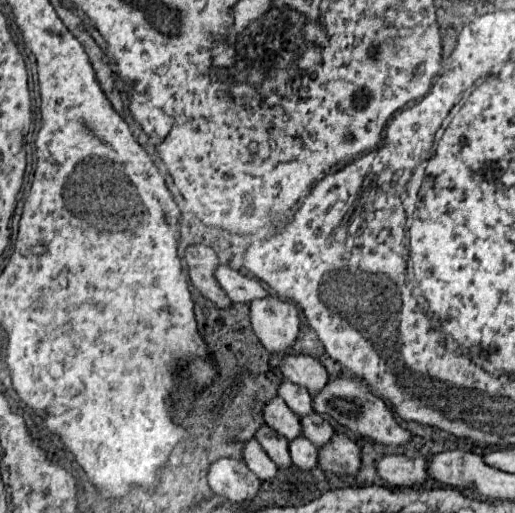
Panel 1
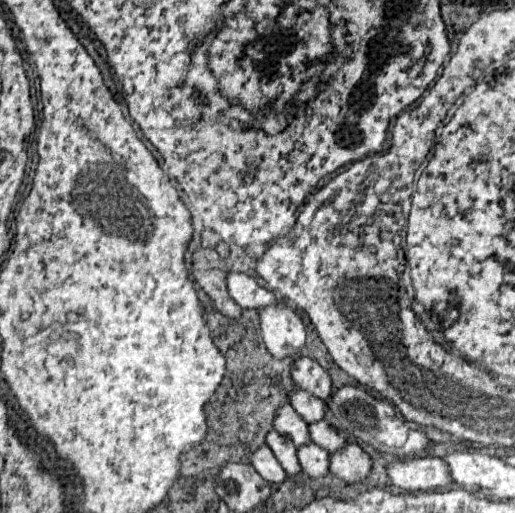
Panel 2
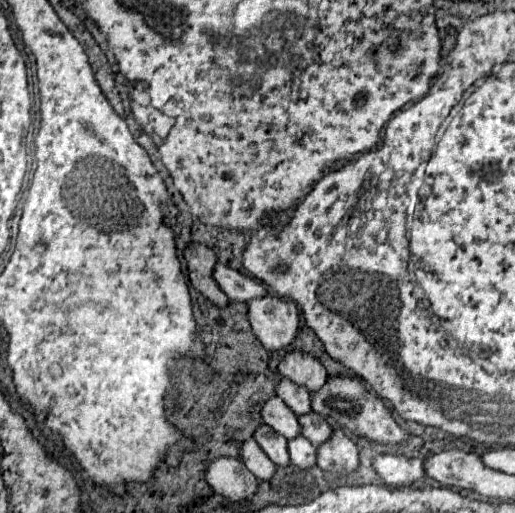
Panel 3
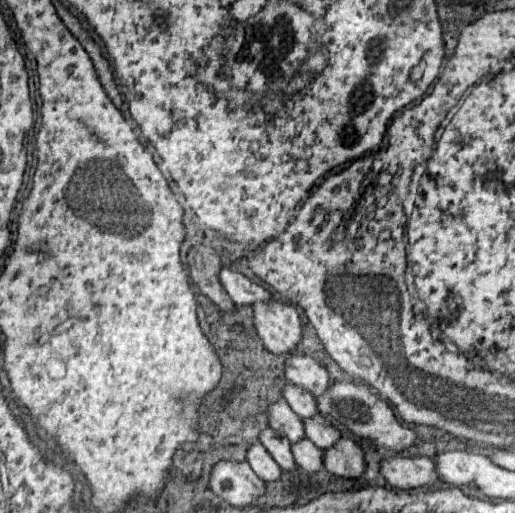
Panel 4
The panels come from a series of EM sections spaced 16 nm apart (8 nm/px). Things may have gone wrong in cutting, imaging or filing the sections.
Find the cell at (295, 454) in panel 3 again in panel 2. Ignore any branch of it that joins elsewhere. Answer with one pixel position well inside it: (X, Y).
(314, 460)

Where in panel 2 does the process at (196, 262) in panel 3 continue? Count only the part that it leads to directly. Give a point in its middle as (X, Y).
(211, 272)

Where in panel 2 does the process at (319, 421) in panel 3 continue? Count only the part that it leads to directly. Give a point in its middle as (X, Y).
(332, 439)

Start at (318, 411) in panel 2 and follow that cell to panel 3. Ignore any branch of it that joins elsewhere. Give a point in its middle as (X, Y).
(297, 398)

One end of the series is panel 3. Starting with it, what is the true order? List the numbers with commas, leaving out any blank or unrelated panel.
3, 1, 4, 2

